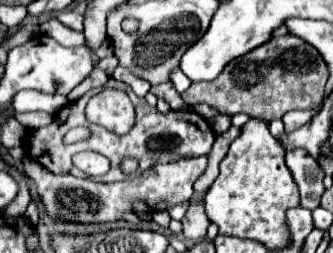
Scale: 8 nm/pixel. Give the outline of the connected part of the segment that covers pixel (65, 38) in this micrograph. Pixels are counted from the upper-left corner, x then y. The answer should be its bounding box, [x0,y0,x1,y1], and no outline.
[40,18,86,46]

